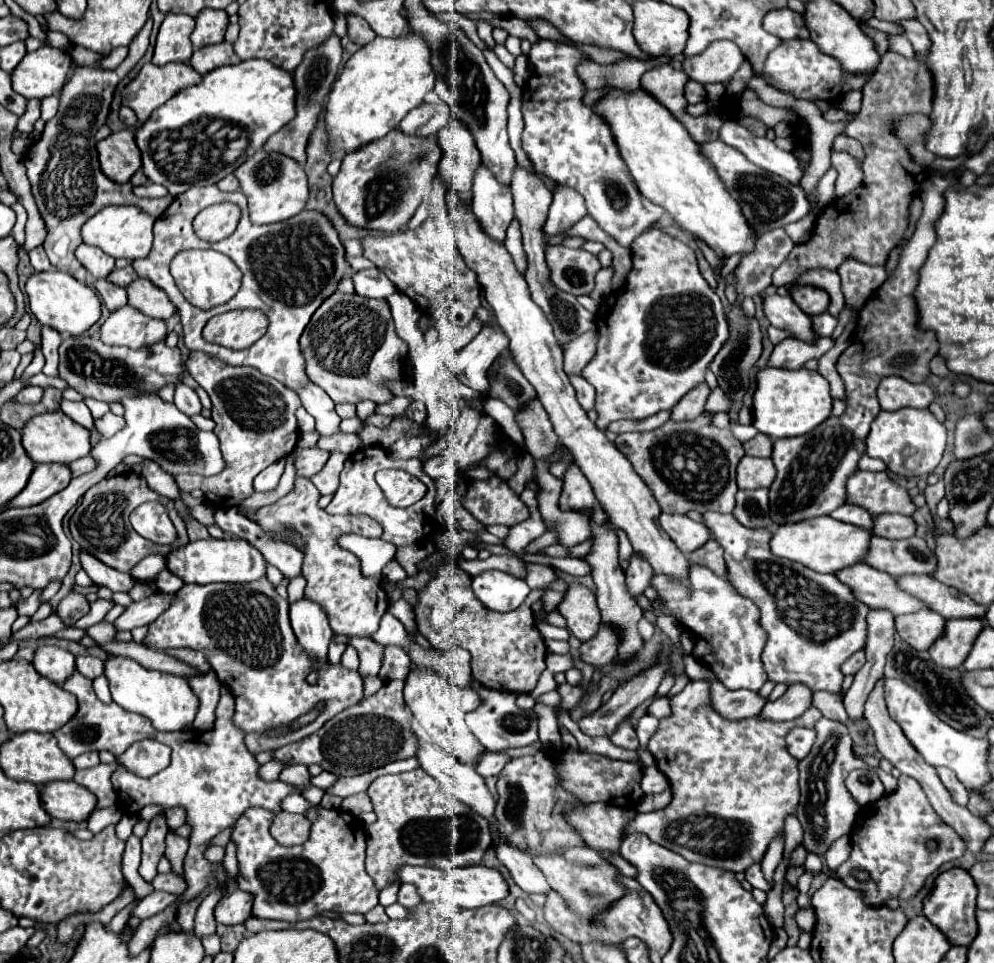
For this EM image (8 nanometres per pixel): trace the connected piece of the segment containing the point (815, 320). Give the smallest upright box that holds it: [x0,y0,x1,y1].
[810,312,836,336]

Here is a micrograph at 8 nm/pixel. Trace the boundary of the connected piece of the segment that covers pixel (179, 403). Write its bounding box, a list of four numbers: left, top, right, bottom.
[174,382,202,416]

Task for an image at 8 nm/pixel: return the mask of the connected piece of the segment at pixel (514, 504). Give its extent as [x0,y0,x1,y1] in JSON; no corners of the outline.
[462,476,530,526]

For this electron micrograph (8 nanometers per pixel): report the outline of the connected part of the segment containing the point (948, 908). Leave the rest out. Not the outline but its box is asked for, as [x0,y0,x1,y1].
[924,868,978,946]

